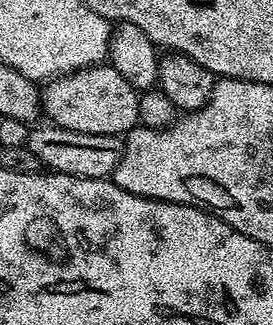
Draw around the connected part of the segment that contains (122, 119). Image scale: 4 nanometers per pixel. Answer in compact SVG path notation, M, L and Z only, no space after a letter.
M109 63L92 65L89 69L78 69L74 73L63 73L61 77L47 80L40 96L43 114L53 124L68 131L117 137L129 133L139 124L140 93Z

